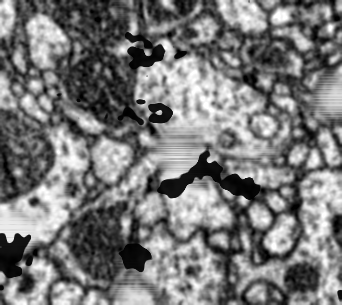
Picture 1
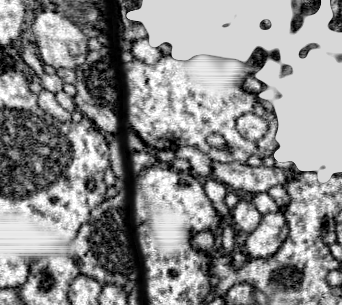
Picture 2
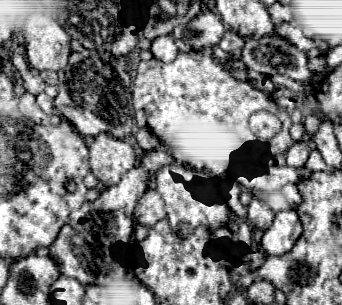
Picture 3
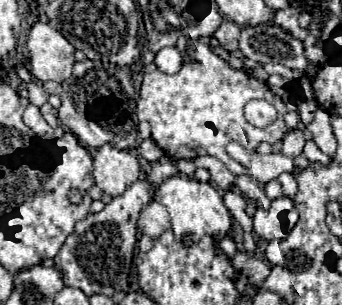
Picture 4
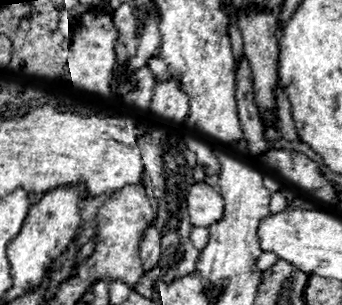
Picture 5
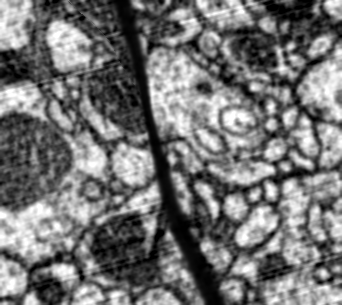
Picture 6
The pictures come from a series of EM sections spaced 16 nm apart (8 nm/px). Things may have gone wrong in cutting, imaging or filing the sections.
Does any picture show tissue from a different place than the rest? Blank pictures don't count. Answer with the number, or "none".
5

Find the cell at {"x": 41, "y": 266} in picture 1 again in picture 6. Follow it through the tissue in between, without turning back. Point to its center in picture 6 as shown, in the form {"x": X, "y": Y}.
{"x": 51, "y": 286}

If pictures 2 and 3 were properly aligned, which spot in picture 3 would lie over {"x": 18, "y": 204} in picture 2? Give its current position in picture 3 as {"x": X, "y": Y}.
{"x": 0, "y": 206}

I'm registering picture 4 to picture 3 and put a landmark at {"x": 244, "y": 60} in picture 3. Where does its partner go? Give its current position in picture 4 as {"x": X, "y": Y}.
{"x": 239, "y": 49}

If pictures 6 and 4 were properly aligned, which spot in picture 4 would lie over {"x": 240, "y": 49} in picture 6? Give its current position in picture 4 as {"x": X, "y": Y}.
{"x": 259, "y": 43}

